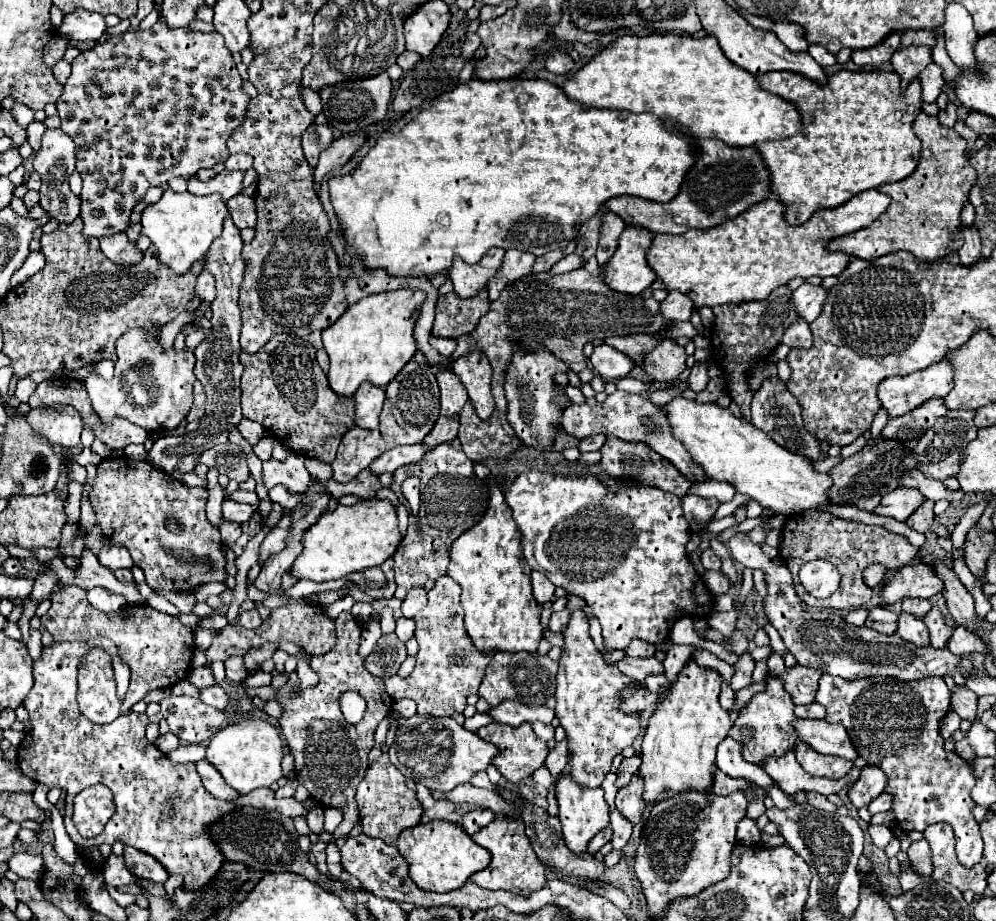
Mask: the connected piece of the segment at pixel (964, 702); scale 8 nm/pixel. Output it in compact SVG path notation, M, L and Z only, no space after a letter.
M958 686L958 690L952 694L952 710L954 710L962 720L976 722L978 696L976 696L972 690Z

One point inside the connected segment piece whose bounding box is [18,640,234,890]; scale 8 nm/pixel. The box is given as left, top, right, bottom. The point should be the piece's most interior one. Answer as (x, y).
(162, 808)

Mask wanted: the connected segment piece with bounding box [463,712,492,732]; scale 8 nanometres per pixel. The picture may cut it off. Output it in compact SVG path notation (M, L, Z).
M476 713L473 717L468 718L464 722L464 728L476 732L480 727L486 726L492 722L492 718L488 714Z

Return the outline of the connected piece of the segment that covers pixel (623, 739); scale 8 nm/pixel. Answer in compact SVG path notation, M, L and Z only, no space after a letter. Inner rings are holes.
M574 610L568 628L564 630L564 650L560 658L560 668L556 674L556 718L562 718L562 728L566 730L566 740L568 740L568 752L570 752L570 762L568 762L568 774L576 784L584 784L588 788L598 788L606 776L606 772L612 766L612 758L620 754L624 748L632 746L636 736L640 734L640 712L626 714L620 708L620 690L624 686L632 684L628 676L624 676L618 668L608 666L594 646L590 634L588 634L588 620L582 610Z

